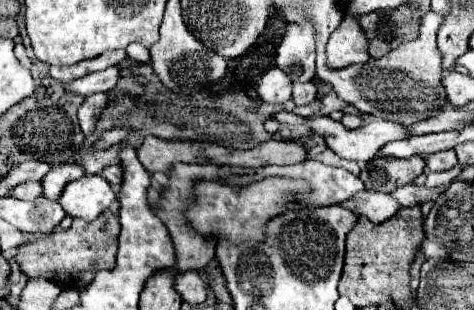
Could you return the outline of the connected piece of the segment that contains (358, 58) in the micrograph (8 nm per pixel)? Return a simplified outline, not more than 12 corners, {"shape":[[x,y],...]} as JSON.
{"shape":[[345,16],[329,38],[327,64],[365,64],[367,36]]}

